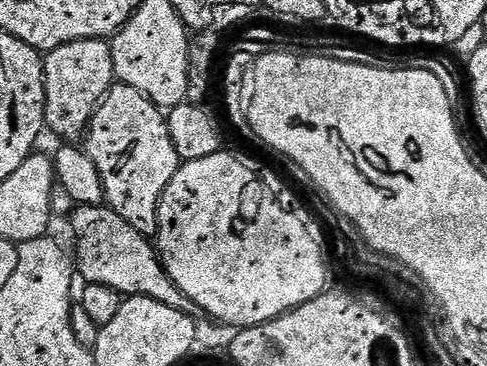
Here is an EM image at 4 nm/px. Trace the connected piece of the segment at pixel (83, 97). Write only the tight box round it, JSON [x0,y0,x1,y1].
[44,39,114,141]

